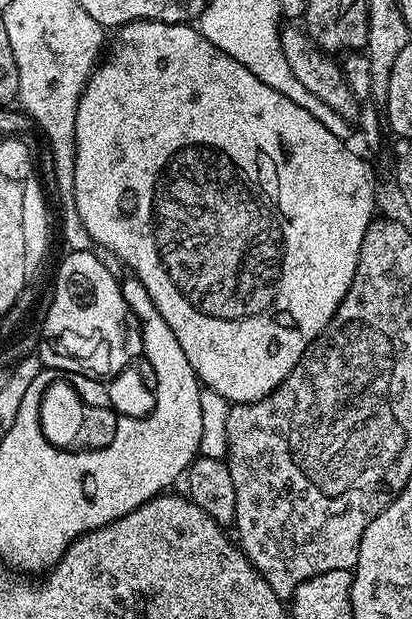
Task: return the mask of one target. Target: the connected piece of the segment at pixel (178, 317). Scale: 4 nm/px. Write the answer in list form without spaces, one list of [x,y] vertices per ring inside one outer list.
[[[136,20],[115,33],[116,41],[92,69],[76,111],[76,161],[74,162],[74,198],[82,218],[82,226],[90,234],[93,245],[110,250],[131,275],[146,286],[146,294],[158,306],[158,314],[166,318],[166,326],[174,330],[174,338],[182,345],[186,362],[196,372],[204,388],[226,398],[229,405],[249,404],[266,398],[288,377],[290,370],[319,338],[334,318],[342,298],[354,282],[362,240],[376,212],[376,176],[371,163],[347,150],[345,141],[334,138],[310,110],[302,110],[298,102],[290,102],[286,94],[266,86],[242,62],[234,62],[230,54],[218,50],[192,24],[167,24],[153,20]]]

